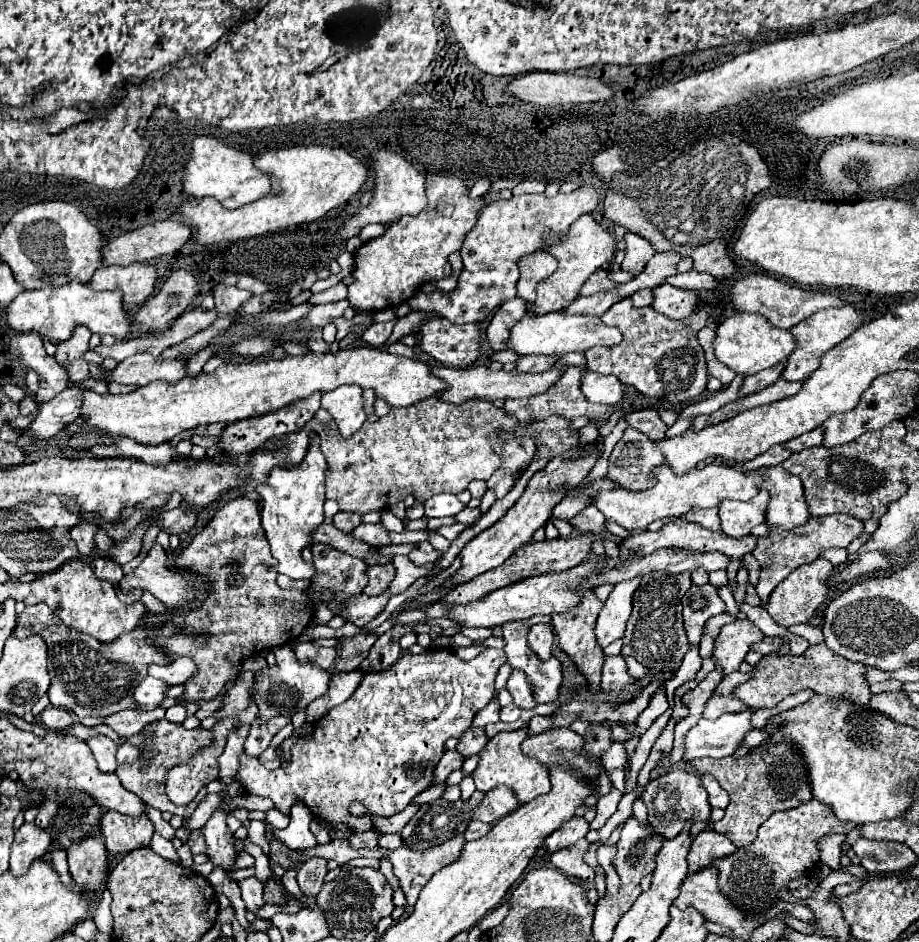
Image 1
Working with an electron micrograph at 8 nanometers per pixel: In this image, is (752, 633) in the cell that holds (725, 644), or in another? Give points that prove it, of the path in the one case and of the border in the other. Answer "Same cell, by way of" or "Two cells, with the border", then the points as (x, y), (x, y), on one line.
Same cell, by way of (738, 638)

